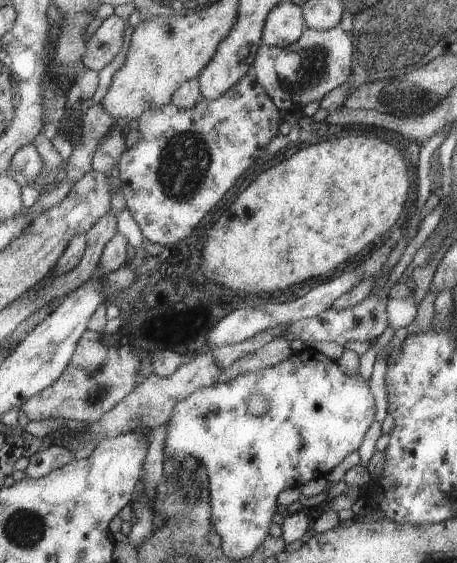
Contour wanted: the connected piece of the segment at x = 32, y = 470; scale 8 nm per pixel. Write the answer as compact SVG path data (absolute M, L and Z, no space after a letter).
M49 446L43 451L32 454L29 464L25 469L25 476L32 479L40 479L49 475L52 471L75 461L72 451L63 446Z

